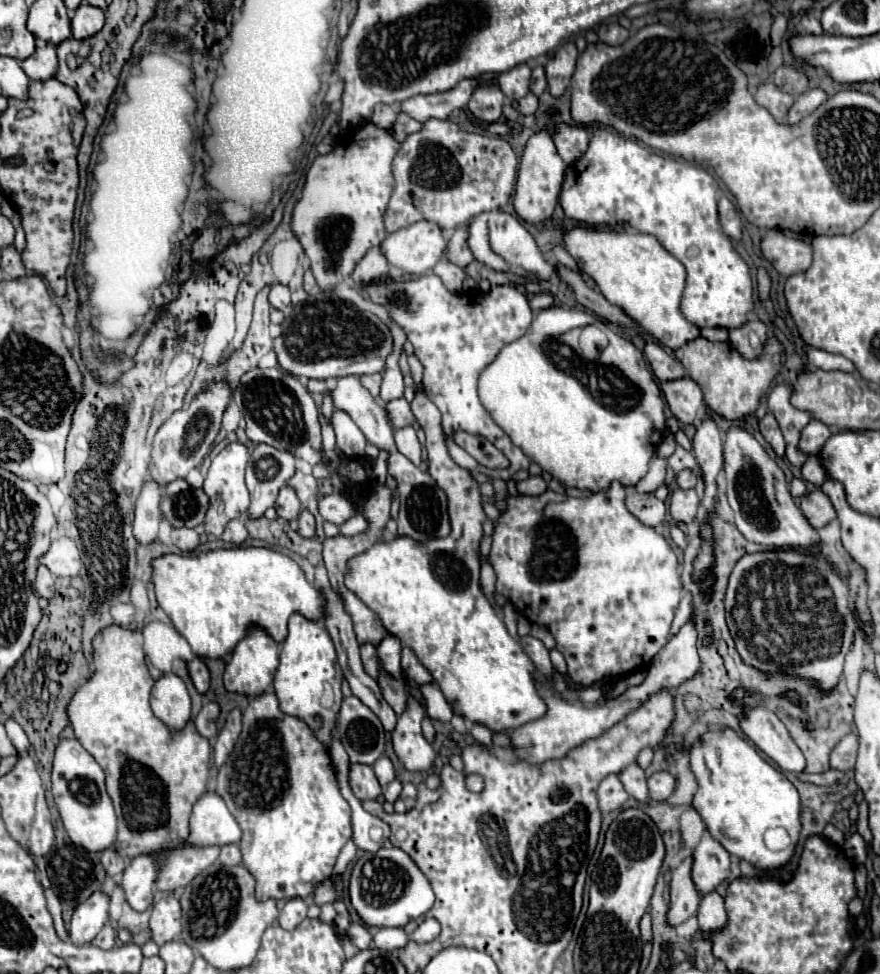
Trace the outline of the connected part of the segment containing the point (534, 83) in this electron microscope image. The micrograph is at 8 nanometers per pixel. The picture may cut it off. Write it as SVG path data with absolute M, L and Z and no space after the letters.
M534 67L532 69L532 81L530 81L530 91L534 95L542 95L542 91L546 89L546 75L544 75L544 67Z

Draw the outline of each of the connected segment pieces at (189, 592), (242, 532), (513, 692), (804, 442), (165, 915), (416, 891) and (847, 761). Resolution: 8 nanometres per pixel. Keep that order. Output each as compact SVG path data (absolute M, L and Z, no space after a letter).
M230 547L230 549L202 551L198 555L168 553L152 559L152 583L158 605L166 611L176 631L188 641L194 655L198 657L210 657L210 659L224 657L246 635L246 629L252 623L264 627L274 637L274 641L284 641L286 623L292 613L302 613L308 619L324 617L324 599L318 593L318 589L306 581L298 563L272 549Z
M238 519L230 521L230 523L226 525L224 533L222 533L222 539L224 539L226 543L234 543L234 545L244 543L244 541L246 541L246 537L248 537L248 531L246 531L244 523L242 523L242 521L238 521Z
M416 393L412 411L426 433L428 473L446 493L446 497L452 497L452 509L448 510L452 533L444 539L432 539L428 543L418 543L410 537L396 537L394 541L376 543L372 549L350 561L346 587L354 591L380 617L384 627L394 637L398 637L416 653L456 715L462 715L464 719L484 725L496 733L512 731L528 721L542 719L546 715L548 705L536 689L536 683L542 679L542 675L528 659L518 639L510 637L504 621L498 617L480 587L480 539L484 535L482 523L486 521L480 485L468 469L456 465L448 455L446 435L442 431L442 415L438 407L424 393Z
M812 417L810 423L808 423L808 425L804 427L804 431L802 431L800 449L806 451L806 453L810 453L810 455L818 455L830 435L832 435L832 431L828 429L828 425Z
M174 895L160 899L154 905L152 917L150 917L152 939L158 945L164 945L166 941L172 941L174 937L178 937L180 935L180 917L182 917L182 907Z
M380 847L378 853L364 853L350 875L350 901L352 907L358 911L360 919L366 925L374 925L374 927L404 927L408 921L422 917L424 913L430 911L430 907L434 905L434 891L428 883L428 879L424 877L424 873L416 867L416 863L412 861L412 857L408 853L404 853L398 847Z
M850 733L830 753L830 767L838 771L850 771L854 769L856 755L858 755L858 735Z

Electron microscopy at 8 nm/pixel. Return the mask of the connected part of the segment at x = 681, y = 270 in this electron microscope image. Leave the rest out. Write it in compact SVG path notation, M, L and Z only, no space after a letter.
M578 227L566 231L564 243L566 251L578 261L580 269L596 281L600 293L632 317L644 331L656 337L660 345L676 349L700 337L700 329L684 319L684 313L680 311L680 297L686 287L686 267L652 235Z

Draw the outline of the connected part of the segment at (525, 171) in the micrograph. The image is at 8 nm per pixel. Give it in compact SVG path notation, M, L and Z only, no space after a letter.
M544 129L528 139L528 145L524 149L520 169L518 169L518 181L516 181L516 195L514 195L514 209L520 219L528 223L540 223L546 219L552 219L552 213L558 204L560 187L564 181L566 163L560 159L556 145L550 137L550 131Z

